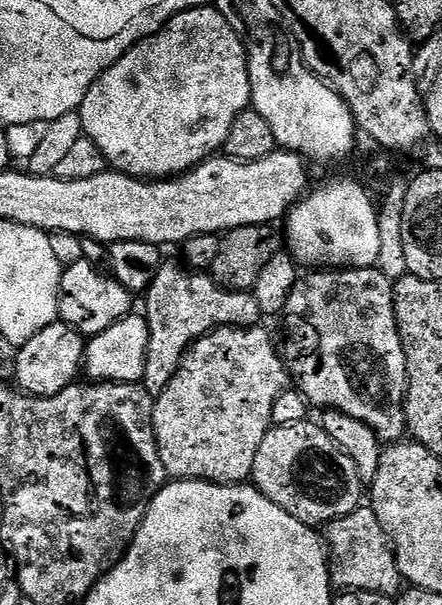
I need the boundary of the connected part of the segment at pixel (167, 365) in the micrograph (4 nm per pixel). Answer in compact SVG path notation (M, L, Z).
M162 264L144 294L144 316L148 327L148 351L141 388L156 399L168 387L172 375L182 365L182 357L195 341L216 329L249 329L263 320L253 292L235 293L222 289L205 272L187 271L181 264Z

